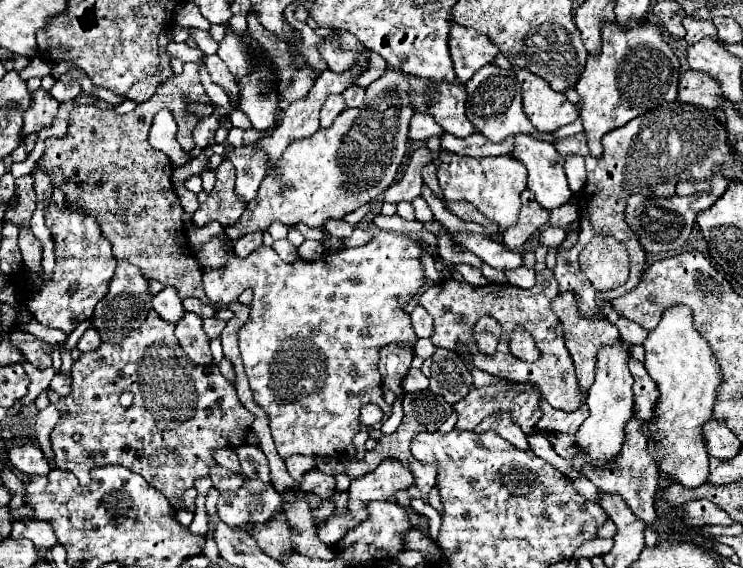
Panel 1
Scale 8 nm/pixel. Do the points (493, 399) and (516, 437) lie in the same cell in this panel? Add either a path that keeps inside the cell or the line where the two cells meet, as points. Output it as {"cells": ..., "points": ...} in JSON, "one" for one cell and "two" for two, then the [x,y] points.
{"cells":"two","points":[[475,431],[475,428],[486,417],[498,413],[507,413],[513,419],[513,422],[527,435]]}

